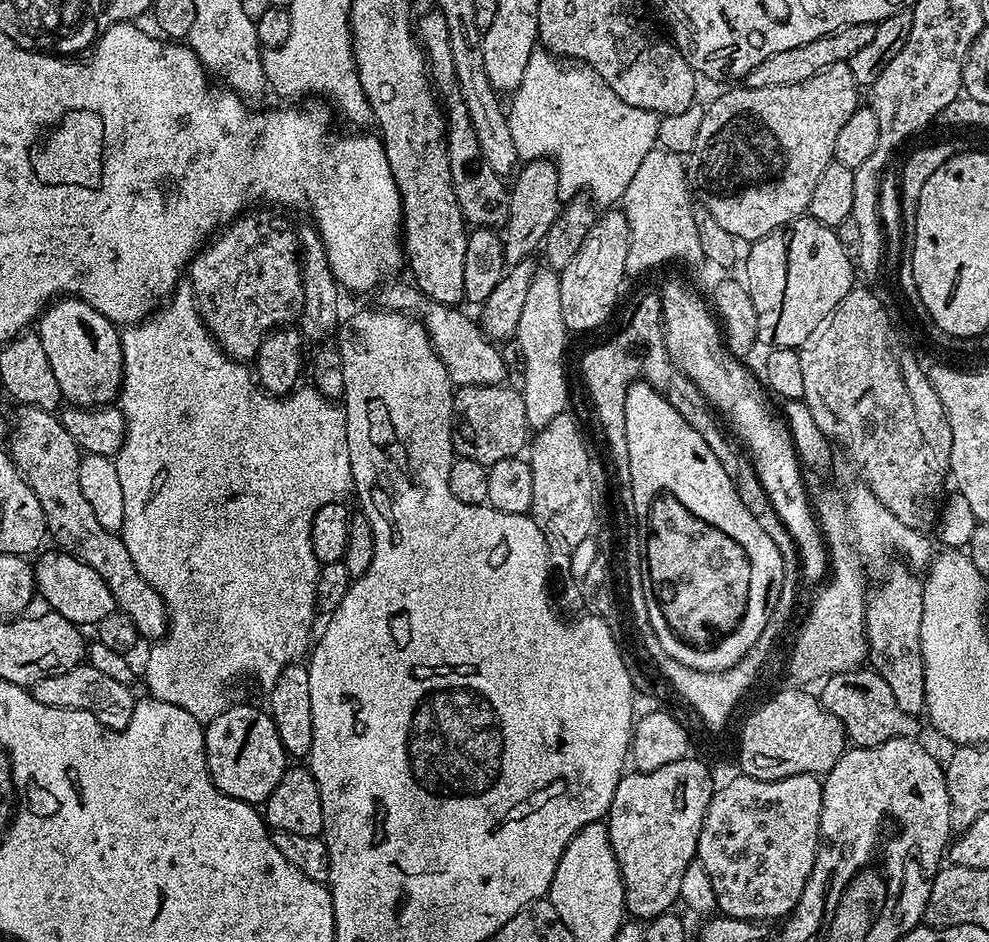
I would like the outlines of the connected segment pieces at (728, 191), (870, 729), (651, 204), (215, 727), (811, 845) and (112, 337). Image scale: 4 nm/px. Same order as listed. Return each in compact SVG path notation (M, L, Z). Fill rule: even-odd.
M845 62L826 66L826 70L804 82L794 82L792 86L732 88L705 107L705 118L690 153L690 176L695 191L697 188L704 195L703 206L723 230L740 242L761 240L766 234L784 228L790 221L807 213L822 170L833 163L834 141L842 126L846 126L850 114L861 107L860 92L861 85L856 83L850 66Z
M864 666L859 670L834 674L827 677L819 688L820 705L830 714L834 714L838 722L842 722L845 737L855 747L869 748L878 746L890 738L917 735L917 717L911 716L906 710L902 710L902 706L898 706L890 686L886 686L886 678L882 678L871 667Z
M655 146L639 163L622 199L622 210L630 226L630 250L626 258L629 273L644 272L647 268L656 268L671 260L681 260L684 264L704 260L694 222L694 201L688 197L688 188L690 192L683 155Z
M233 703L225 712L218 714L218 718L207 721L202 739L206 750L208 773L212 775L217 790L230 798L238 798L253 806L263 805L264 801L270 798L270 794L274 794L274 786L278 786L282 774L290 766L290 757L279 740L278 730L263 707L260 709L252 704Z
M743 774L737 777L712 793L696 860L710 874L716 907L723 915L757 922L779 921L802 898L810 870L814 870L824 785L820 776L806 774L781 780L755 780Z
M79 298L57 299L41 312L38 335L42 350L46 350L50 370L54 370L54 378L58 378L60 395L69 405L78 408L99 408L111 405L119 397L120 388L124 385L124 355L120 345L120 332L117 325L98 314L94 306Z

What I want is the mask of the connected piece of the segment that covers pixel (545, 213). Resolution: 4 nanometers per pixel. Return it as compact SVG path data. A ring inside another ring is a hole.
M541 158L527 161L519 169L515 179L511 181L508 201L510 202L510 214L507 224L502 229L502 239L504 241L504 263L511 266L529 259L533 255L532 251L535 248L537 251L543 245L548 231L554 226L561 213L562 197L559 192L558 170L552 160Z

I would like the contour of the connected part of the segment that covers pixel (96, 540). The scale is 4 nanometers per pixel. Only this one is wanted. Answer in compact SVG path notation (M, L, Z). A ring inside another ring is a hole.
M20 406L15 410L16 417L12 416L10 420L6 451L42 506L47 535L56 539L55 547L59 551L69 552L74 558L86 562L86 566L110 586L117 609L128 615L143 639L145 636L148 642L159 641L163 637L160 635L164 632L166 617L164 599L150 582L146 582L146 578L142 578L142 574L138 574L123 539L103 528L86 498L82 498L82 485L78 482L80 447L70 434L66 434L62 422L53 413L34 406Z

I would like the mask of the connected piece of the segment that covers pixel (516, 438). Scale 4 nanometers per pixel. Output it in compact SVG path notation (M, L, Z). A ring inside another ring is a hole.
M491 384L490 386L466 386L455 389L454 448L463 459L473 460L487 466L494 462L502 462L502 458L521 455L529 447L530 429L526 418L526 402L523 391L519 387L508 387L504 384Z

